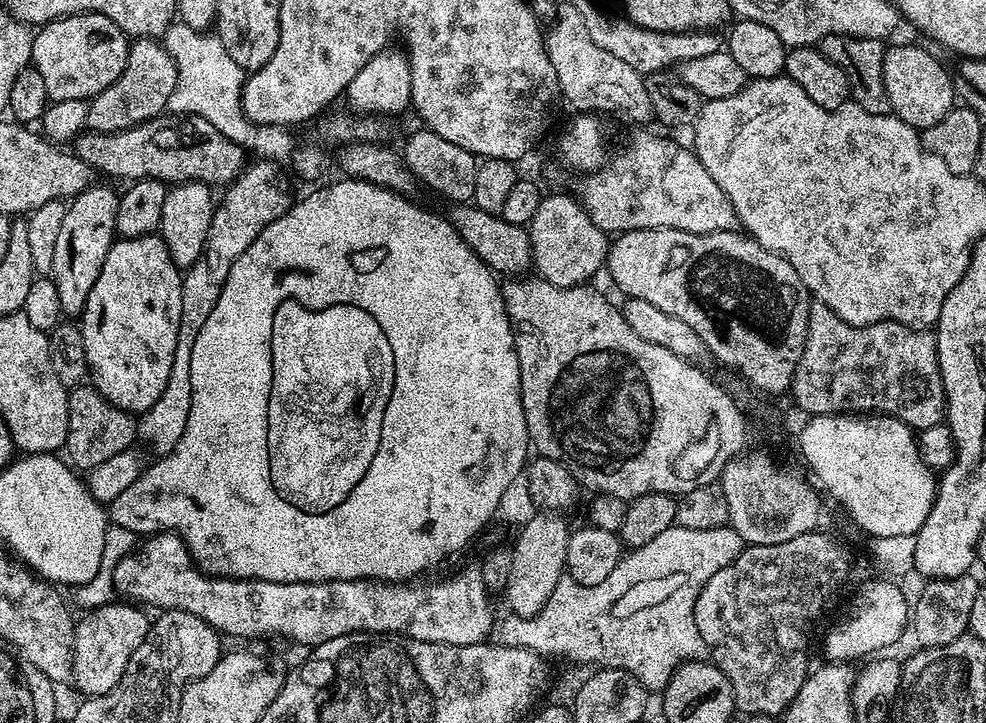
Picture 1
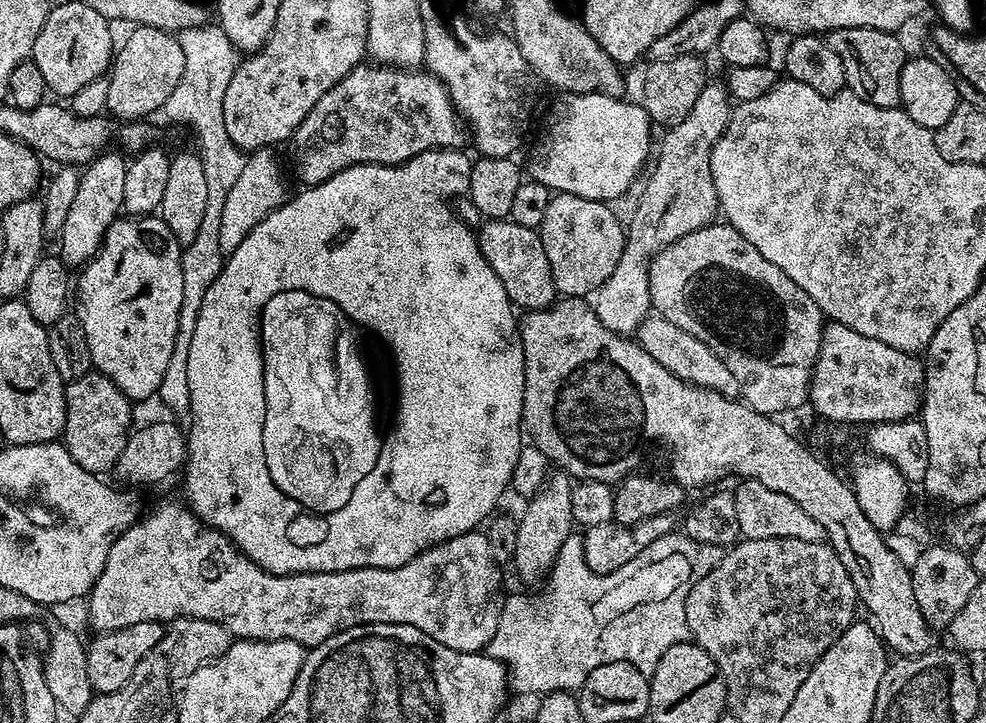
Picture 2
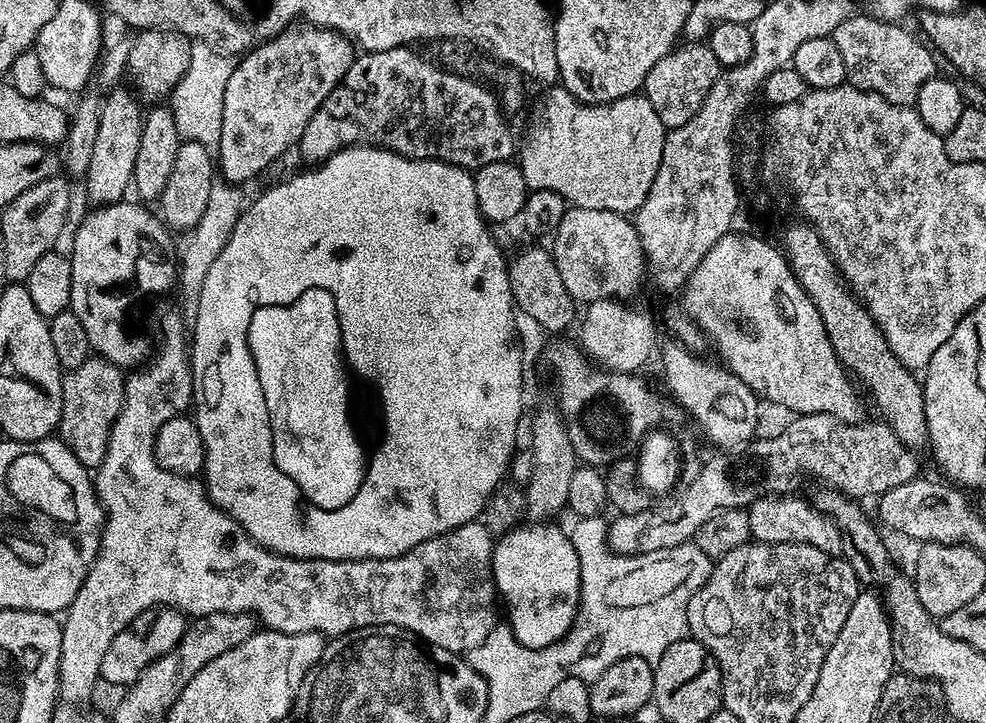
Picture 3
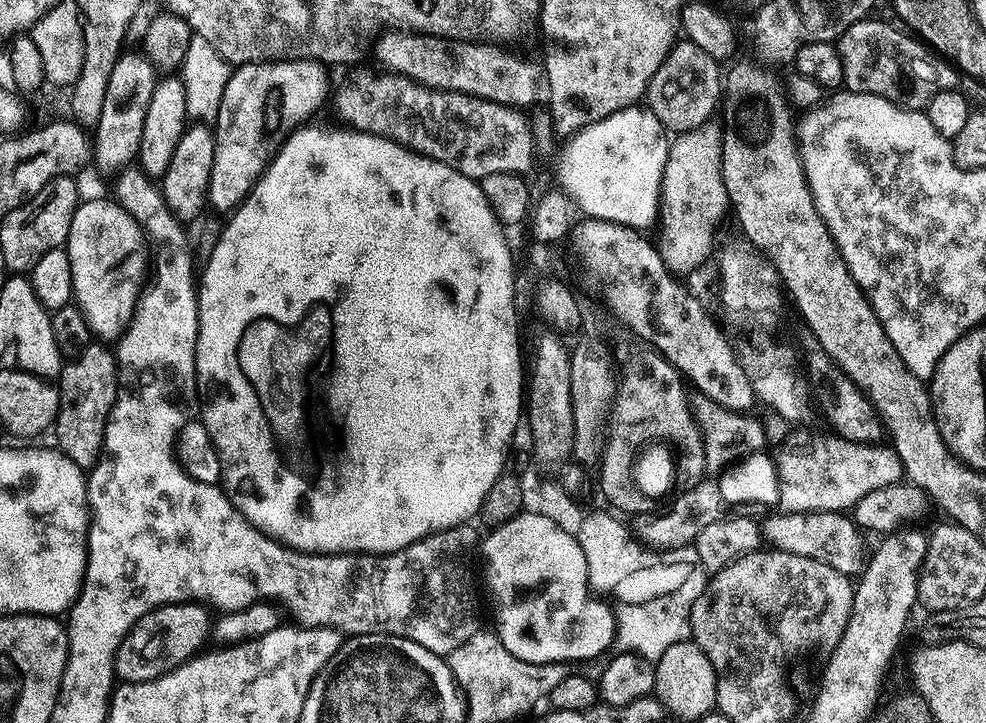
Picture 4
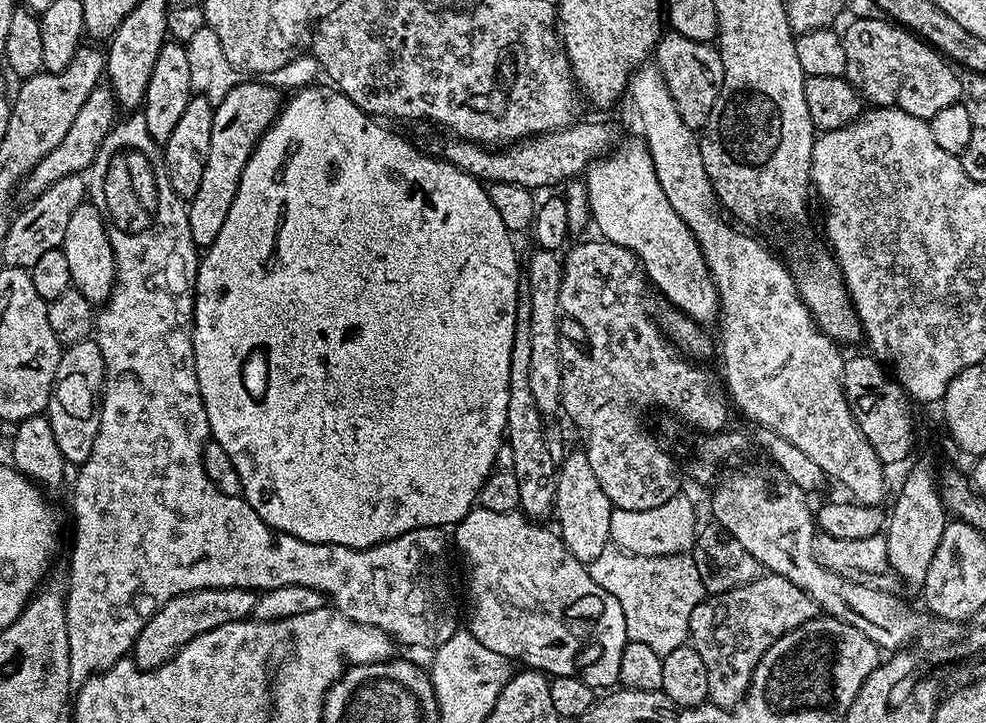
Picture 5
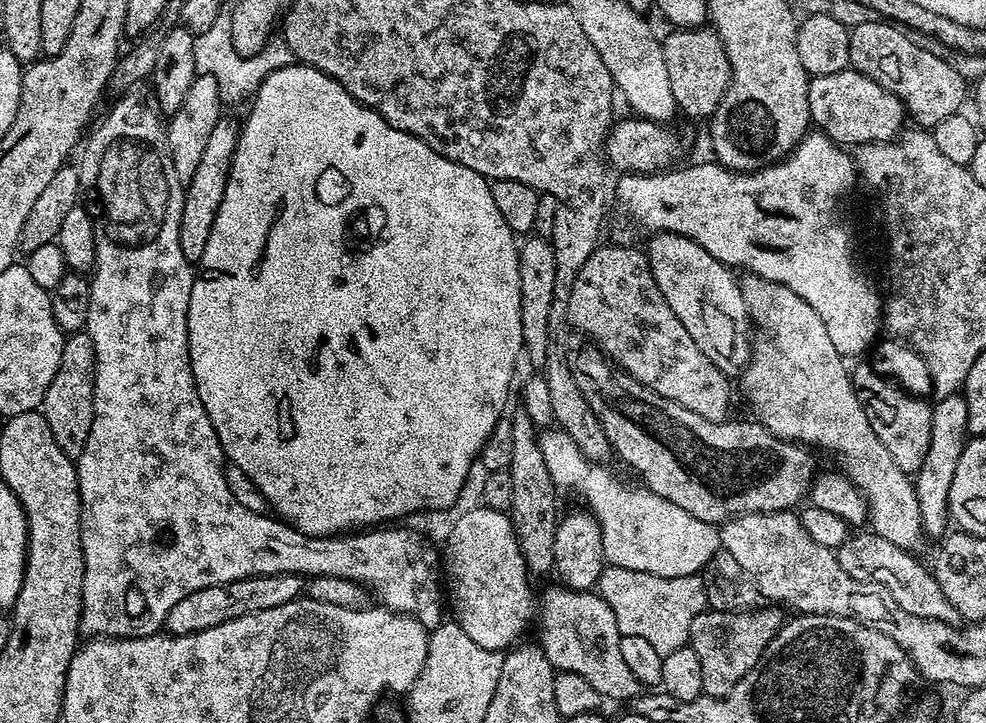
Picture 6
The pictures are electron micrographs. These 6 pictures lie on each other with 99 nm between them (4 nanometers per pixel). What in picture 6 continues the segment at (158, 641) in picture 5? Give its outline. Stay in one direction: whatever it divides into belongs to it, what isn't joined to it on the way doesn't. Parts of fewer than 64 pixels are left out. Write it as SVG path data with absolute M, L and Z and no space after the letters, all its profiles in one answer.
M294 574L247 576L234 582L211 584L206 586L206 590L194 590L194 594L186 594L186 598L182 598L182 602L170 610L166 628L174 636L210 630L210 626L222 626L222 622L234 622L234 618L242 618L246 614L258 614L258 610L274 610L274 606L297 599L305 588L305 577Z

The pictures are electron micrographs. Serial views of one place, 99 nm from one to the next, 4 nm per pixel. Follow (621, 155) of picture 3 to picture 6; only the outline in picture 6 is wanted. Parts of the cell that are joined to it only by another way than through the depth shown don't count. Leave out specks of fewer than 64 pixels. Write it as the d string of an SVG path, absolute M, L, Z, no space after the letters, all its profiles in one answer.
M657 232L646 247L646 255L658 290L670 302L670 310L678 314L678 322L686 326L690 338L698 342L698 350L729 374L739 373L747 366L754 351L754 340L748 331L754 325L744 301L744 289L739 279L735 280L733 269L718 262L714 254L706 254L698 242L673 232Z

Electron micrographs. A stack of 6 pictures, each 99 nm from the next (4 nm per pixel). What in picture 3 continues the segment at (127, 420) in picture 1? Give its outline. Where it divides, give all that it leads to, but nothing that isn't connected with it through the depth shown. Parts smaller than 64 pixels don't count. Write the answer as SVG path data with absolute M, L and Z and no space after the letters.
M95 354L82 362L82 366L64 372L62 418L58 436L83 468L95 470L100 467L102 458L106 458L112 427L124 405L125 379L125 369Z

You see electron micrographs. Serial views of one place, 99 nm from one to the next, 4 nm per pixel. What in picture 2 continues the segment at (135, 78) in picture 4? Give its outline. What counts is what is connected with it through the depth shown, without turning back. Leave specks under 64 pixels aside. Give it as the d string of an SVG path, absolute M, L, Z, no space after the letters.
M105 150L79 173L80 181L78 190L75 191L74 202L71 203L66 220L58 231L58 238L60 238L58 255L61 262L67 264L69 269L83 269L84 265L96 256L96 251L102 246L105 234L121 215L128 160L119 151L116 151L117 153L112 151Z

